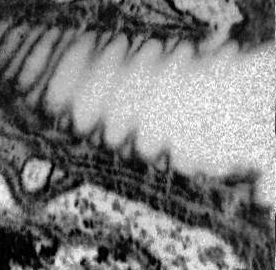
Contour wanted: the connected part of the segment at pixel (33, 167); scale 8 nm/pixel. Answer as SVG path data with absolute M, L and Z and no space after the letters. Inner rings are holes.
M40 157L28 159L22 173L20 173L20 183L22 183L24 195L34 197L34 195L42 193L48 185L50 171L52 171L52 161L40 159Z

